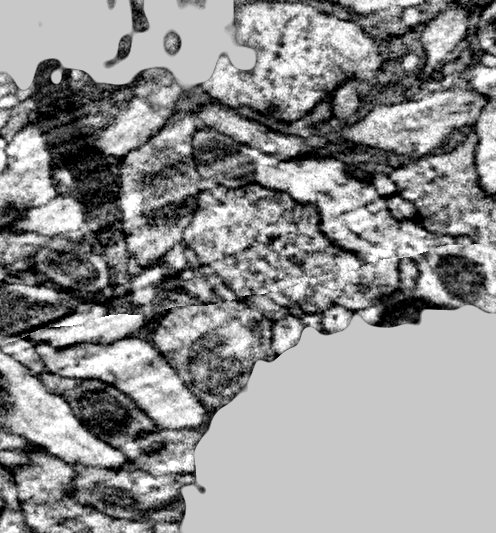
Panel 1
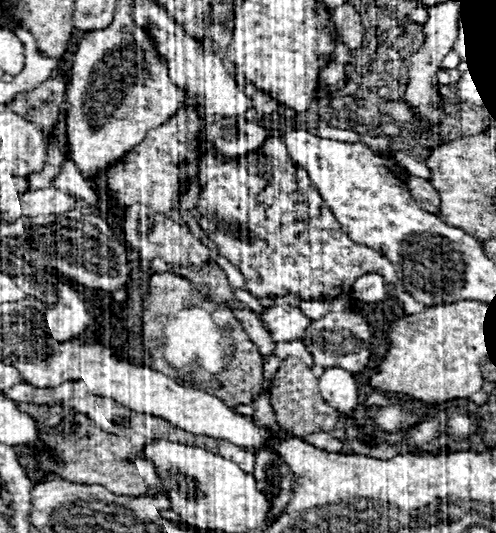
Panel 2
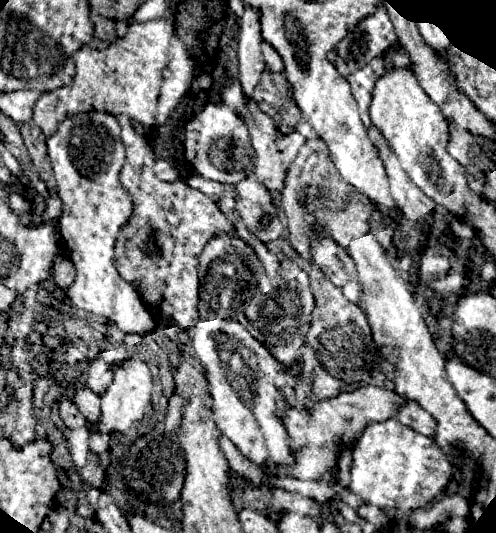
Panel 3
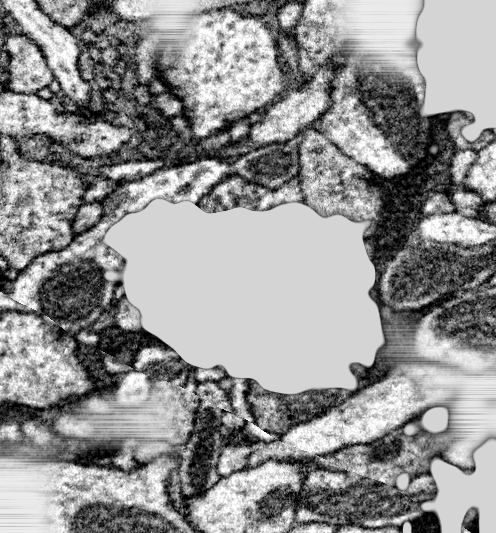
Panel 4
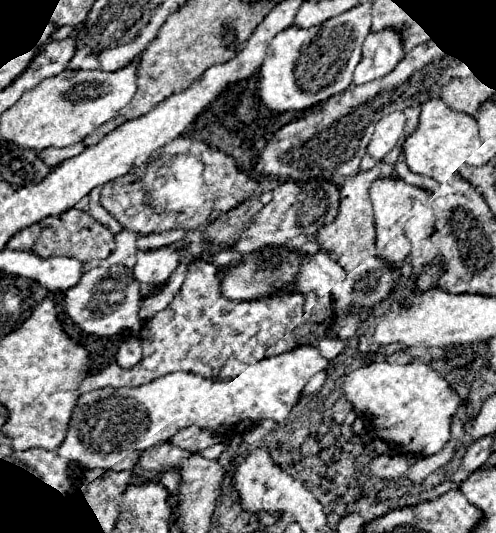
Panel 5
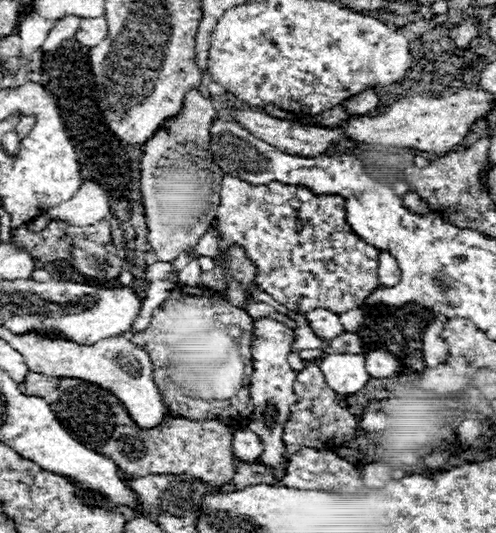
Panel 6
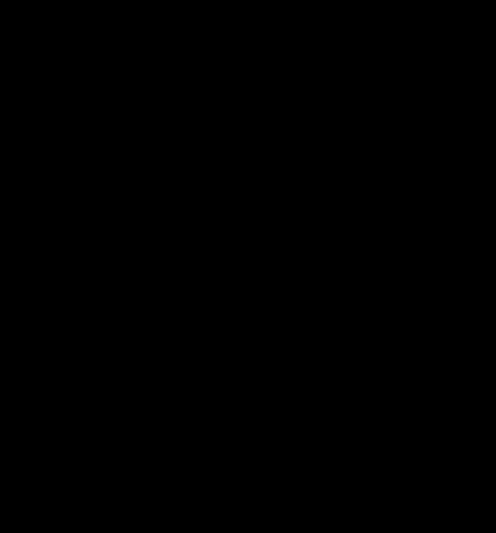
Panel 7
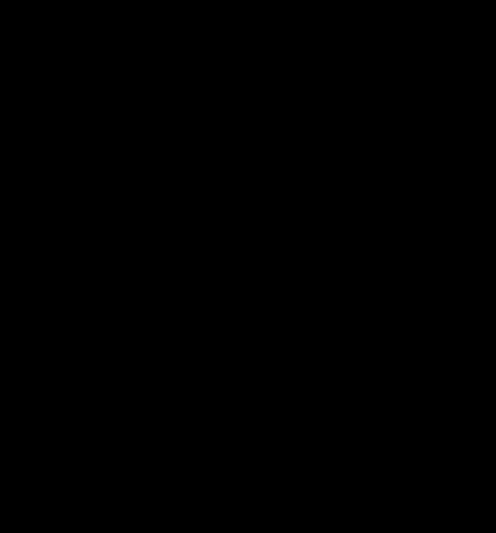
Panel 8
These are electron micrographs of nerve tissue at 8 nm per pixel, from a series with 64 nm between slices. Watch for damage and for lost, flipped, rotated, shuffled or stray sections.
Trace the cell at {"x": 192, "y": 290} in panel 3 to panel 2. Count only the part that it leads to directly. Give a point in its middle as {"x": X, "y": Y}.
{"x": 298, "y": 249}

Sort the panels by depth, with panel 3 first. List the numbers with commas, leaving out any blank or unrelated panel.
3, 5, 2, 4, 1, 6

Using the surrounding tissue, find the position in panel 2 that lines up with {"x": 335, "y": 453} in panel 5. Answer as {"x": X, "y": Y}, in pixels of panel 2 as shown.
{"x": 361, "y": 75}

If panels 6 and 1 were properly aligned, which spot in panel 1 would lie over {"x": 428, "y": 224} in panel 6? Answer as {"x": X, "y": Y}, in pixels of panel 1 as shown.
{"x": 409, "y": 227}

